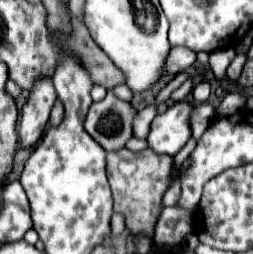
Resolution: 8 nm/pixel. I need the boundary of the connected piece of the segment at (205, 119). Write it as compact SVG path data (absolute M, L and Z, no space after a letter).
M201 103L201 105L195 105L193 111L191 111L191 135L193 139L199 139L203 135L203 131L209 127L209 121L215 117L215 109L213 105L209 103Z

